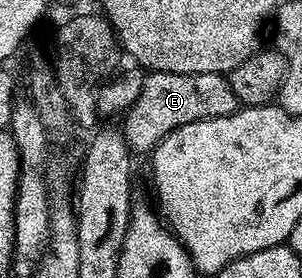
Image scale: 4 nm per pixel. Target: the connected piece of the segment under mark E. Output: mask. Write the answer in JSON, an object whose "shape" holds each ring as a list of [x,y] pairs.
{"shape":[[[155,70],[145,75],[146,79],[141,79],[139,96],[130,108],[125,111],[124,119],[120,123],[122,134],[126,138],[126,144],[131,151],[146,150],[153,151],[164,136],[168,136],[177,126],[199,122],[205,118],[219,118],[228,116],[239,109],[240,103],[236,92],[232,92],[229,77],[221,74],[177,74],[176,72],[160,72]]]}

